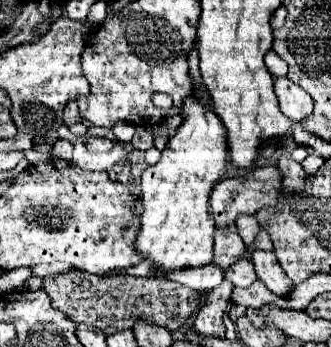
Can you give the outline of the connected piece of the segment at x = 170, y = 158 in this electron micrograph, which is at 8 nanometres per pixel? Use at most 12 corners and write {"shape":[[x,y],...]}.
{"shape":[[197,94],[141,176],[153,274],[213,260],[225,128]]}

